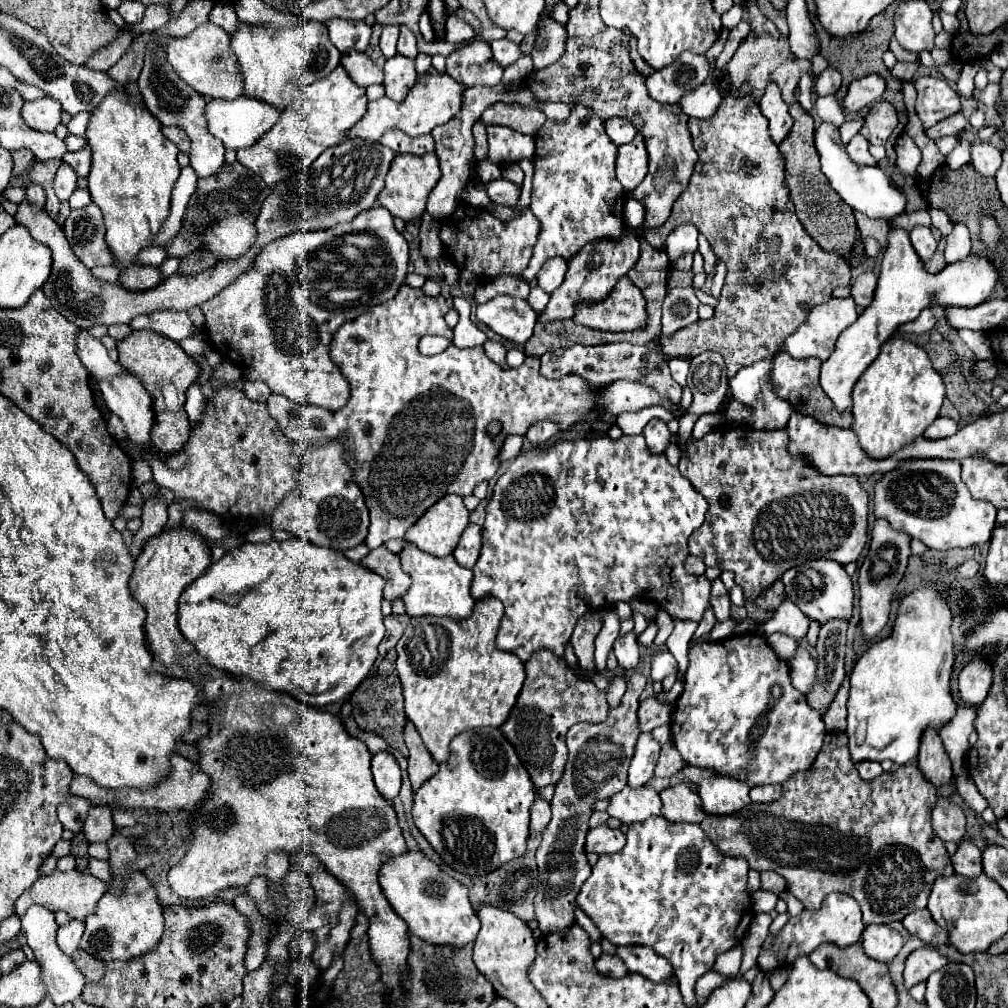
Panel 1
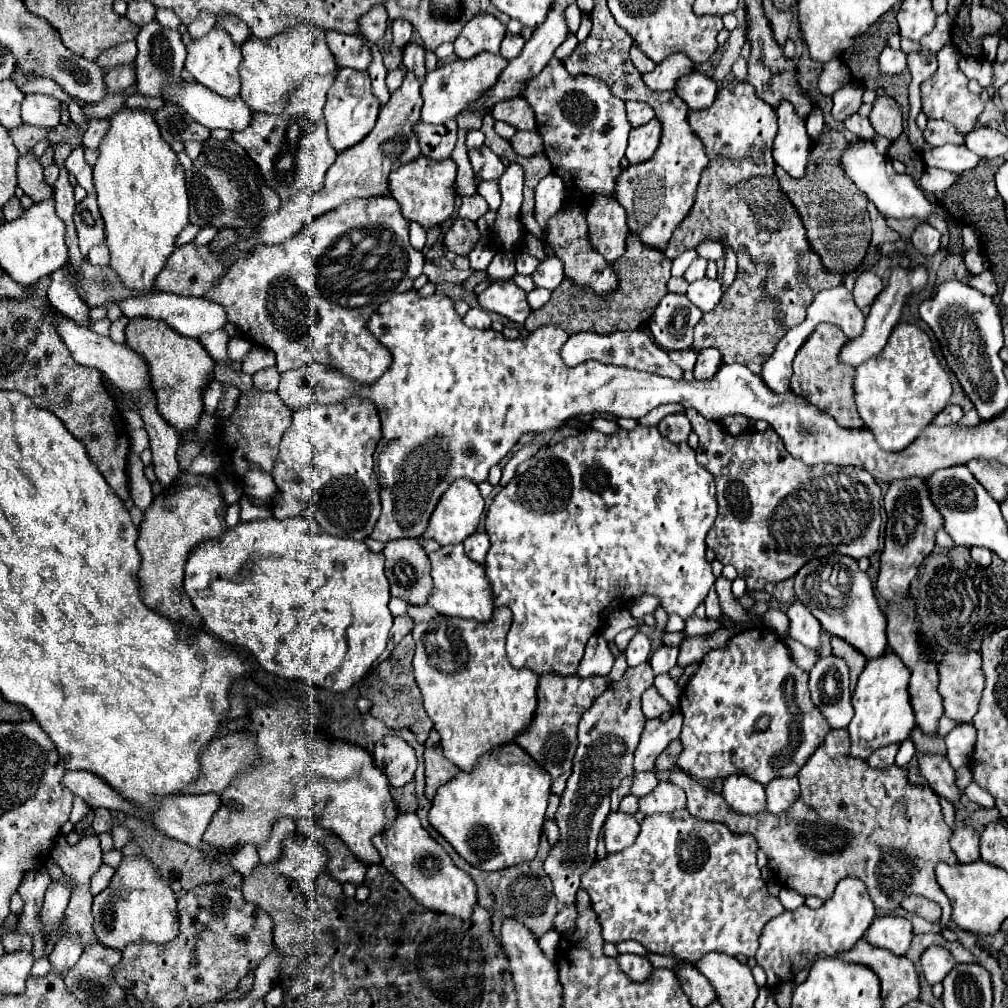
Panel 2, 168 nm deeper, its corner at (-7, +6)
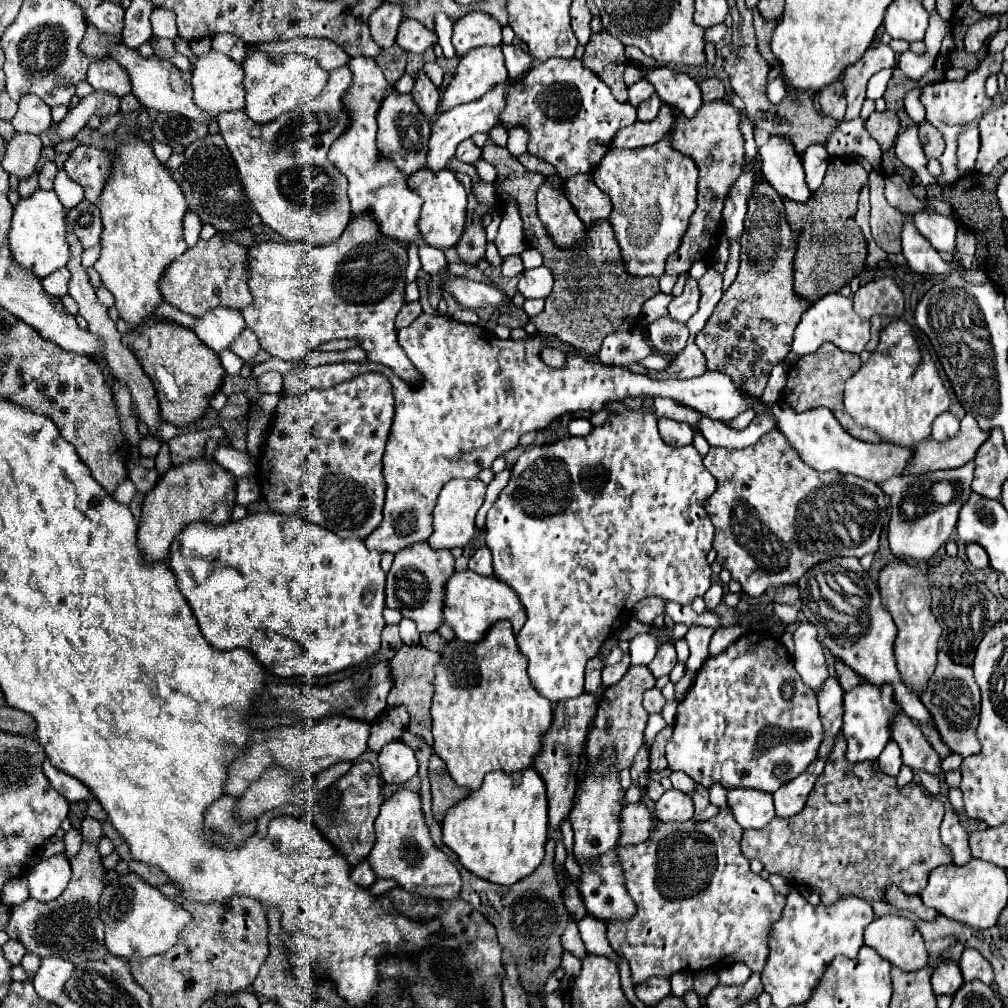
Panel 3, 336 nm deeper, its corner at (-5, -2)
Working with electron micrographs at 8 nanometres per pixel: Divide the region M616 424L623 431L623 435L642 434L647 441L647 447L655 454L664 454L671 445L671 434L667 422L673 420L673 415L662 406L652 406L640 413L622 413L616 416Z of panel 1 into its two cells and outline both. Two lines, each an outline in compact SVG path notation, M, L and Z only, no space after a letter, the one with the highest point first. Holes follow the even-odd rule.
M652 406L650 409L643 409L640 413L622 413L616 416L616 424L623 431L623 435L642 434L648 422L657 418L663 422L673 420L673 415L668 410L662 409L662 406Z
M653 418L645 426L642 436L645 437L650 451L655 454L664 454L666 448L671 445L674 434L671 434L666 422Z

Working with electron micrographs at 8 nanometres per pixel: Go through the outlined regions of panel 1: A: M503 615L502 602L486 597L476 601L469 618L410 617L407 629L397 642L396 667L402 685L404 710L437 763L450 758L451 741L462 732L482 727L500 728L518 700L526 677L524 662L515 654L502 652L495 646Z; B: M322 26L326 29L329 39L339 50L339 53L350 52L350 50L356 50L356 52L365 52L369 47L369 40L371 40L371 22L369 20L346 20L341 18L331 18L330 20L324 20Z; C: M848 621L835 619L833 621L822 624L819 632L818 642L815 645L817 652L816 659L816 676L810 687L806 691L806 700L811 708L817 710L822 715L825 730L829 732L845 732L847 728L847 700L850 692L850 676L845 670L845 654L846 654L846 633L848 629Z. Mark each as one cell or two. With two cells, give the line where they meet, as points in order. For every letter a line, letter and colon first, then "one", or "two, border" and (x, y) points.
A: one
B: one
C: two, border (846, 674), (838, 686), (828, 709), (822, 716)

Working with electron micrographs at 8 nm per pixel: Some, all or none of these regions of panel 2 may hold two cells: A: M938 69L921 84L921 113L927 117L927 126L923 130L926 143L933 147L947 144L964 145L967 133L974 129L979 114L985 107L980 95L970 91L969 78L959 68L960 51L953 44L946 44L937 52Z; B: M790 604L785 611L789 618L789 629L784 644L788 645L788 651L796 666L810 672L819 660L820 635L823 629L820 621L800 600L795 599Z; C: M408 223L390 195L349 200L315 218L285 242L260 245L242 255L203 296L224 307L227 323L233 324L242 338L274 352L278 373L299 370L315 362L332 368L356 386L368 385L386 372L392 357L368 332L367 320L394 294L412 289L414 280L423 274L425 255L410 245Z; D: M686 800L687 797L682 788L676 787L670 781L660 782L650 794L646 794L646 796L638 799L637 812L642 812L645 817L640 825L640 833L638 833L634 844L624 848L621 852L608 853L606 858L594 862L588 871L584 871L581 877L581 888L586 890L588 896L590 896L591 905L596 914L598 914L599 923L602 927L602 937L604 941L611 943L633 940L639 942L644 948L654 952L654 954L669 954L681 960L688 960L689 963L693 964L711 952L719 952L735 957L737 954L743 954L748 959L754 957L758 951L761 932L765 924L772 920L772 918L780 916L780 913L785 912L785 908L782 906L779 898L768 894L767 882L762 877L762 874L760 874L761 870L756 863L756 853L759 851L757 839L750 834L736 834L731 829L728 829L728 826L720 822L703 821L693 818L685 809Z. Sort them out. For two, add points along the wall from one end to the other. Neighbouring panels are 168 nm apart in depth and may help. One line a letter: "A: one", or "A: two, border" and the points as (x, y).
A: two, border (927, 119), (937, 118), (946, 120), (959, 131), (966, 133)
B: two, border (787, 635), (802, 644), (817, 652)
C: one
D: two, border (684, 809), (677, 809), (669, 813), (647, 815), (645, 817)

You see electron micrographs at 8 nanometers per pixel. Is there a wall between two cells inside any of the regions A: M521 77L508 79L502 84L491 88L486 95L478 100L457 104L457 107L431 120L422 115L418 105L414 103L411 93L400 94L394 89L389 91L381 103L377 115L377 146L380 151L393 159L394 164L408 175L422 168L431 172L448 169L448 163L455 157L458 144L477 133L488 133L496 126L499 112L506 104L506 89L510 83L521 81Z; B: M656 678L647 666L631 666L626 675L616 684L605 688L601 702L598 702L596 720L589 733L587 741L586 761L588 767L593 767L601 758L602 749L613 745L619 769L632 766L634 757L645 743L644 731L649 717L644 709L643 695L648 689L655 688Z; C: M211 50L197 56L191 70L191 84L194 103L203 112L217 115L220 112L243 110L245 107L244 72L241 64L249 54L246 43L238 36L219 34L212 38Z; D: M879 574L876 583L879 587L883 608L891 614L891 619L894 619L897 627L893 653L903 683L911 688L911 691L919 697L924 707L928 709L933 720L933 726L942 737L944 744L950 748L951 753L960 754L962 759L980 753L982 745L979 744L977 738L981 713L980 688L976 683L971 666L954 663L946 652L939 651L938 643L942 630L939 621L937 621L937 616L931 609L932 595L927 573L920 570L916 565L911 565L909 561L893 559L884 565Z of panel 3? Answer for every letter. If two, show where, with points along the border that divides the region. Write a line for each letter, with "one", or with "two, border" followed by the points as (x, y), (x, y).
A: two, border (432, 120), (429, 124), (426, 166)
B: one
C: two, border (212, 49), (224, 53), (240, 65)
D: two, border (938, 650), (936, 652), (936, 663), (933, 672), (925, 683), (919, 697)

